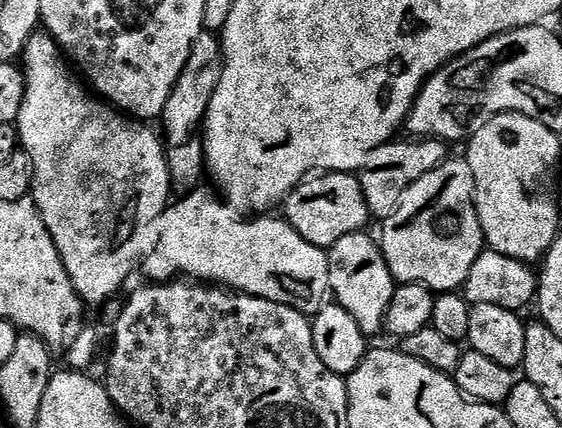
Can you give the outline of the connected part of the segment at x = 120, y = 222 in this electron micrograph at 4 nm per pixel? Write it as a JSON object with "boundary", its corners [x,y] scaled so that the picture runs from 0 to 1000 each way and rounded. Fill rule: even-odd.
{"boundary":[[[82,72],[59,77],[43,103],[43,238],[32,308],[41,355],[57,383],[53,458],[75,502],[75,521],[82,521],[82,540],[89,540],[89,558],[96,558],[132,680],[151,715],[164,717],[196,701],[219,671],[235,626],[244,626],[258,589],[263,533],[283,519],[308,449],[286,313],[279,304],[278,313],[269,290],[244,283],[169,224],[157,227],[158,210],[135,192],[137,173],[128,173],[114,143],[116,126]]]}

